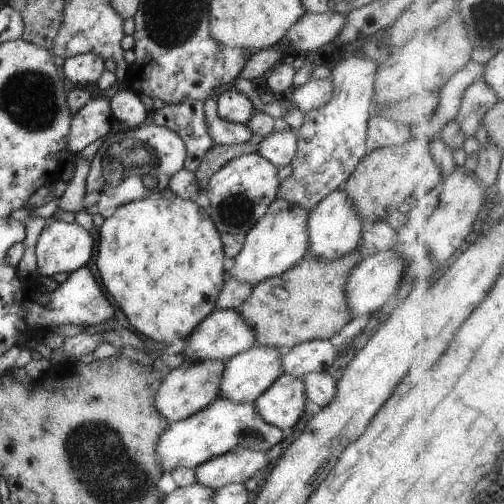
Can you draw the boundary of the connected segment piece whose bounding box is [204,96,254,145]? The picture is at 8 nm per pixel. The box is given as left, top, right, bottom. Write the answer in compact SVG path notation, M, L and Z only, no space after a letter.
M212 96L212 98L204 102L207 124L209 125L209 134L212 140L214 140L214 143L216 145L238 145L249 141L254 134L252 133L252 130L250 130L250 128L247 126L247 124L230 123L218 117L217 114L218 100L219 96Z

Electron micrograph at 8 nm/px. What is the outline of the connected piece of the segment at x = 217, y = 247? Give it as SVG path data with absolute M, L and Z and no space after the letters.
M154 193L120 206L105 218L100 228L96 266L100 270L102 284L134 329L152 340L170 344L173 340L186 339L215 311L217 297L227 278L224 257L221 234L204 208L192 199Z

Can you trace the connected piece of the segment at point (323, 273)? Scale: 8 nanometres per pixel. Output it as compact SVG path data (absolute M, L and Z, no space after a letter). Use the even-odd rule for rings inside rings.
M358 250L343 258L328 261L305 256L284 275L268 278L254 286L248 299L238 308L243 320L253 329L255 345L290 350L301 343L315 339L330 339L350 320L345 285L351 271L363 261ZM274 288L288 291L288 298L274 296Z

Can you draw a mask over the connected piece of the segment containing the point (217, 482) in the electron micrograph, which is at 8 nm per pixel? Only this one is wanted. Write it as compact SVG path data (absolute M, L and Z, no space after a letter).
M239 447L200 464L194 470L197 483L218 489L221 485L229 483L244 483L268 464L264 451Z

